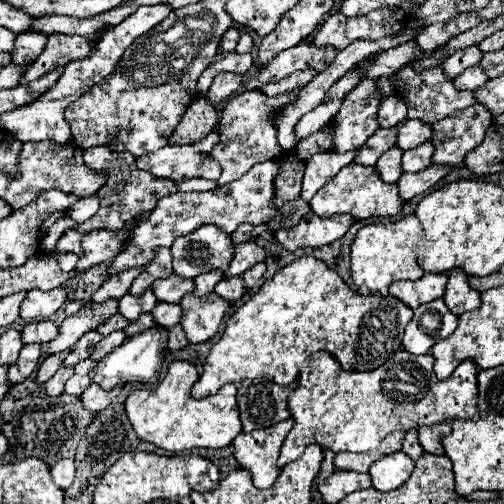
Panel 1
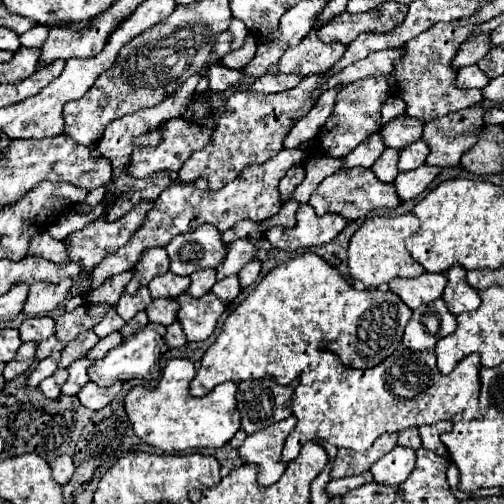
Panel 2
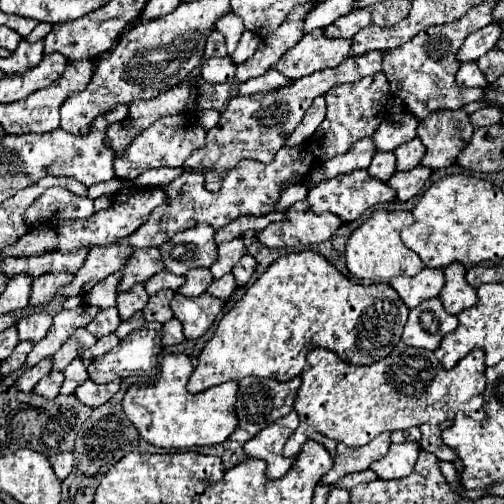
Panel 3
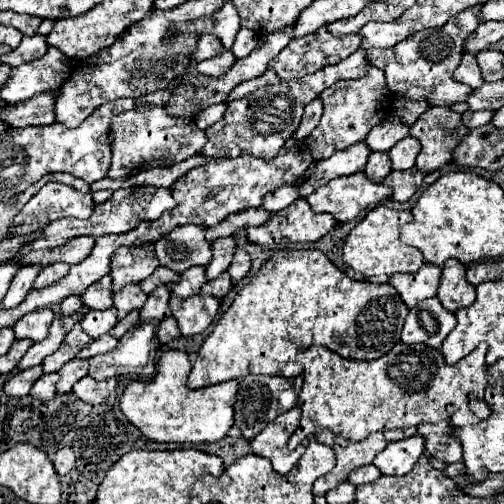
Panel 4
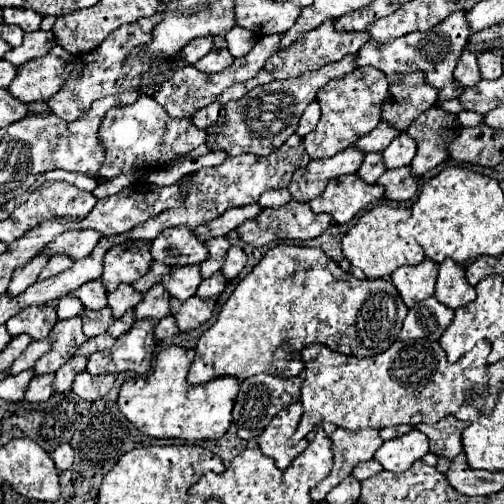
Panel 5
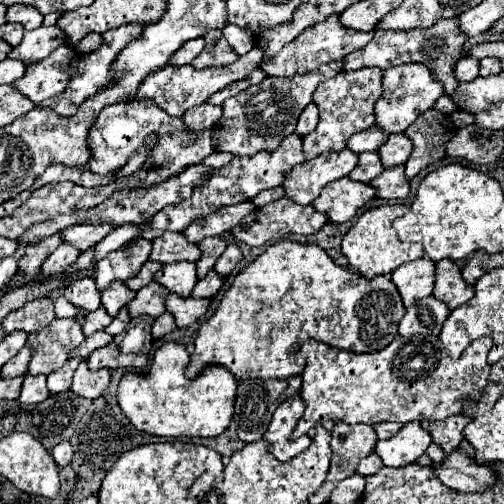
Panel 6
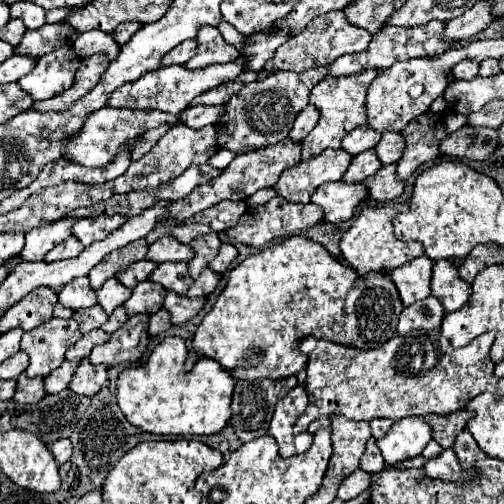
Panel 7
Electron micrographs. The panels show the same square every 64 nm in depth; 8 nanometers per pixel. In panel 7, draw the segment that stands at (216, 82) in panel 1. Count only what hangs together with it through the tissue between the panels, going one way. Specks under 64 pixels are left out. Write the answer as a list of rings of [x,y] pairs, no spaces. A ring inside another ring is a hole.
[[[214,26],[200,28],[200,32],[196,34],[196,42],[196,54],[192,56],[192,60],[188,60],[188,64],[184,64],[190,70],[206,68],[210,64],[226,64],[238,58],[238,50],[232,44],[228,44]]]

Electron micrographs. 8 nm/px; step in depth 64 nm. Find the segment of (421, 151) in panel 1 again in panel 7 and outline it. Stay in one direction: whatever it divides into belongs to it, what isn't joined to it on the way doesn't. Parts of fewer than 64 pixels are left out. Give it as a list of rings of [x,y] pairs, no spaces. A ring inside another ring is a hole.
[[[382,132],[382,140],[376,144],[376,156],[382,164],[394,164],[400,160],[404,148],[404,138],[396,132]]]

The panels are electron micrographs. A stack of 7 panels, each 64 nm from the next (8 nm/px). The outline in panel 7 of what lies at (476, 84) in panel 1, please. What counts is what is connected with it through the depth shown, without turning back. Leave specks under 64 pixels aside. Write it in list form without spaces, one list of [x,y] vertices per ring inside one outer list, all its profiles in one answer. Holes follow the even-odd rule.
[[[462,60],[452,68],[454,78],[458,80],[472,80],[478,74],[478,62],[476,60]]]

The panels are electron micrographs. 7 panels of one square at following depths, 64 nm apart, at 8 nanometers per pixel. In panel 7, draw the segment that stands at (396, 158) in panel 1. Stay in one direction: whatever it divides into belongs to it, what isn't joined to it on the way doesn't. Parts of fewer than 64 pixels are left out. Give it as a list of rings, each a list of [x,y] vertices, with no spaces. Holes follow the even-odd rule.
[[[364,150],[352,158],[352,164],[348,166],[346,174],[342,176],[342,182],[362,182],[364,178],[376,174],[380,170],[382,162],[376,158],[374,150]]]

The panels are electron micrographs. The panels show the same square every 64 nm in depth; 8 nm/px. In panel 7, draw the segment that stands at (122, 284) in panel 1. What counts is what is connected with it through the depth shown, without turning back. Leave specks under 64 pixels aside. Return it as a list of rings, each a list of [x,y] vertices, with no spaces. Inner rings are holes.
[[[76,278],[60,290],[58,302],[64,304],[66,308],[72,308],[72,310],[90,308],[96,304],[96,292],[90,288],[86,278]]]

